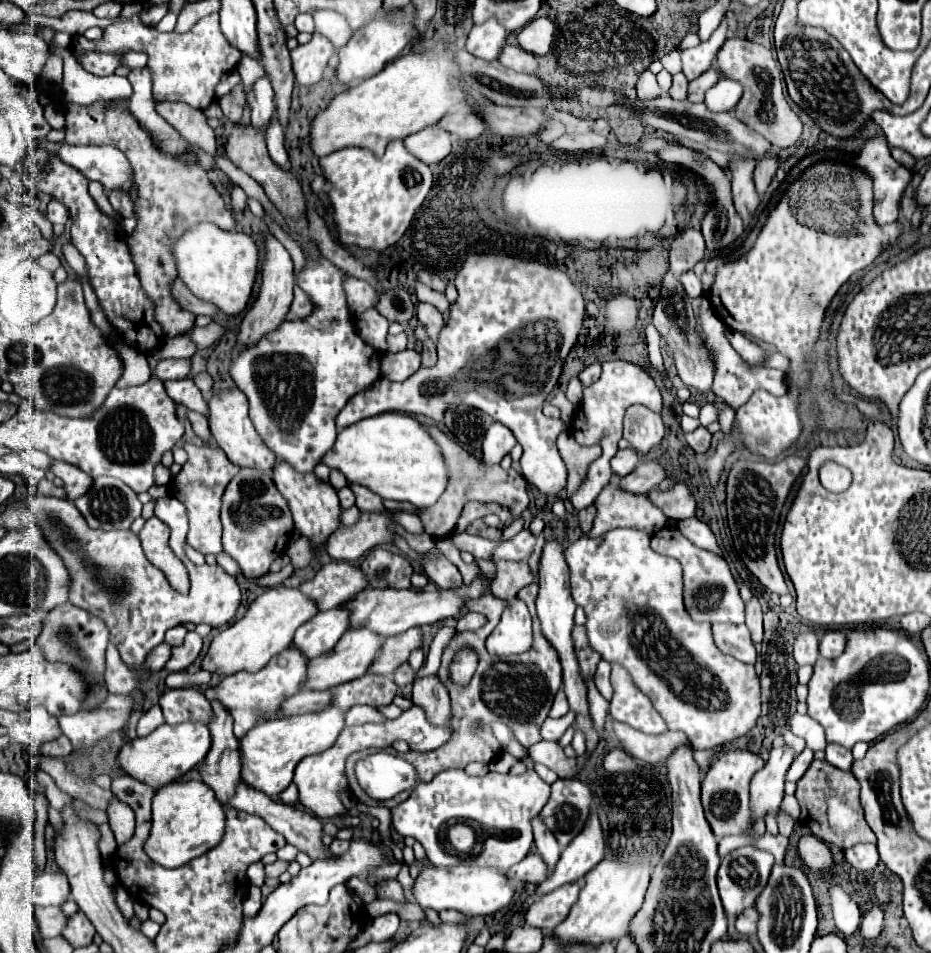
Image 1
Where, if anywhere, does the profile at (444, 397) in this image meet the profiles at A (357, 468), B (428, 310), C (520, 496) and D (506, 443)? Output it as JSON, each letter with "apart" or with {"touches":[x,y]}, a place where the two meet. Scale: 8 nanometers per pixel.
{"A":{"touches":[381,413]},"B":{"touches":[441,329]},"C":{"touches":[525,478]},"D":{"touches":[509,429]}}

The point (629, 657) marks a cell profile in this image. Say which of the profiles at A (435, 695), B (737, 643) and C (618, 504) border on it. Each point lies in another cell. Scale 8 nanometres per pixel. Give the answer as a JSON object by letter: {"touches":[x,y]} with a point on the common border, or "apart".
{"A":"apart","B":{"touches":[726,653]},"C":{"touches":[620,527]}}

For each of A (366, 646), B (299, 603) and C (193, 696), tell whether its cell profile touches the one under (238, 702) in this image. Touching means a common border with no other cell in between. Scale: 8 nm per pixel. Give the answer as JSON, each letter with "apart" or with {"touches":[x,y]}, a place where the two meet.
{"A":{"touches":[306,673]},"B":{"touches":[258,669]},"C":{"touches":[204,695]}}

